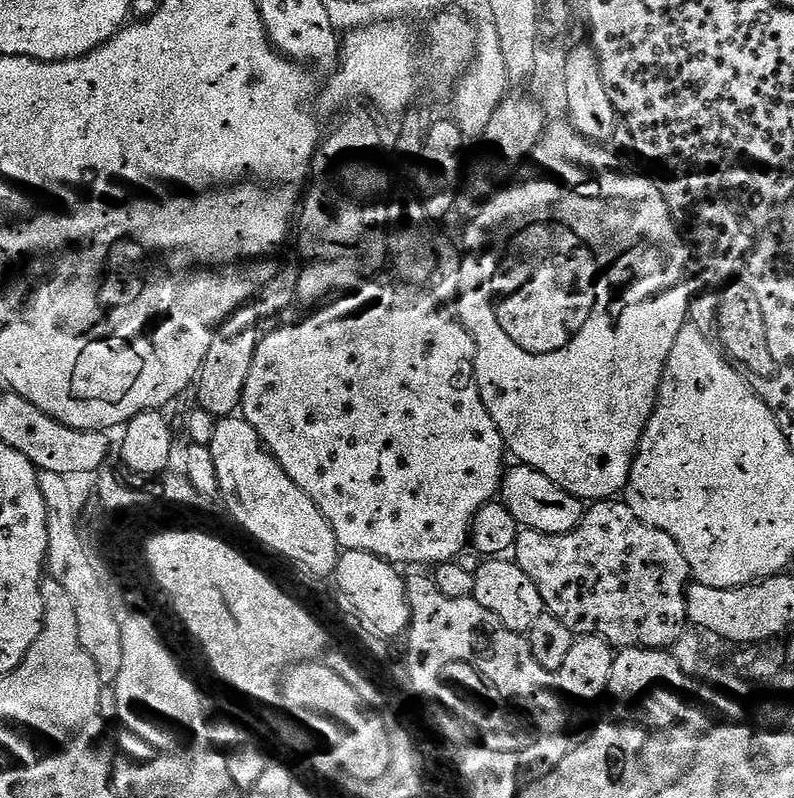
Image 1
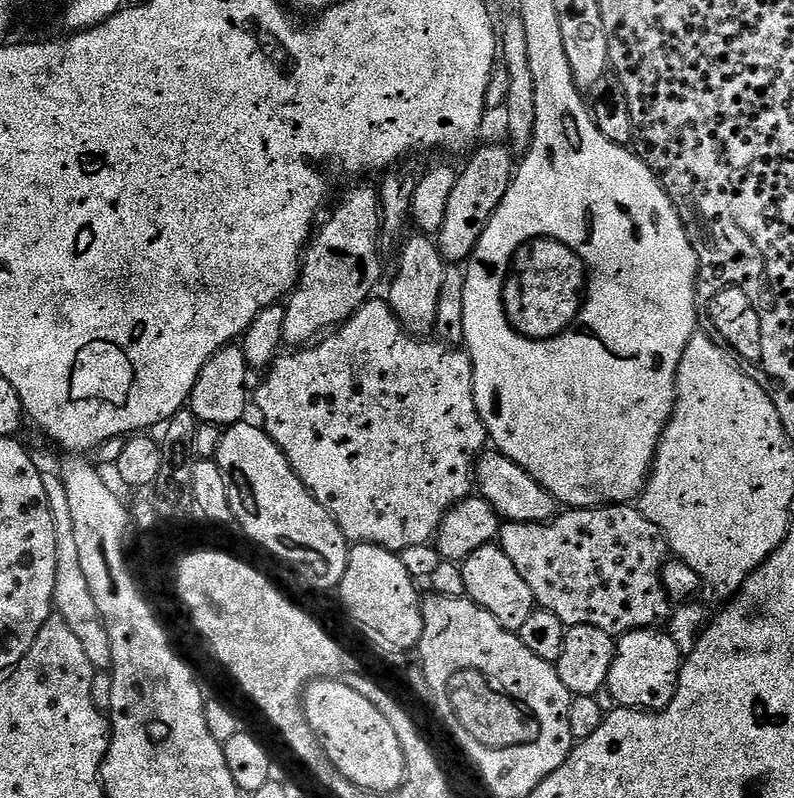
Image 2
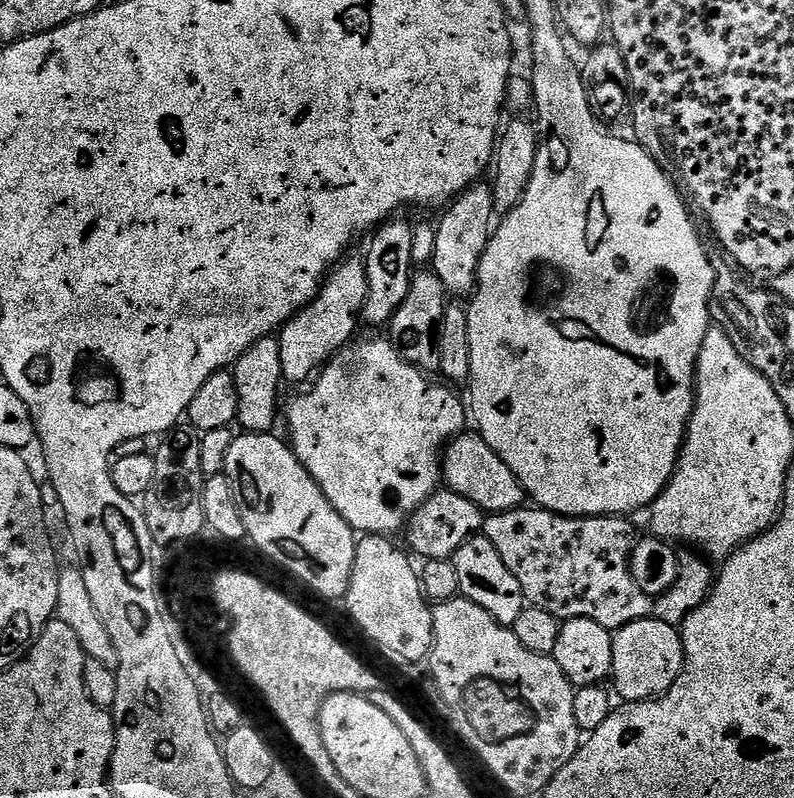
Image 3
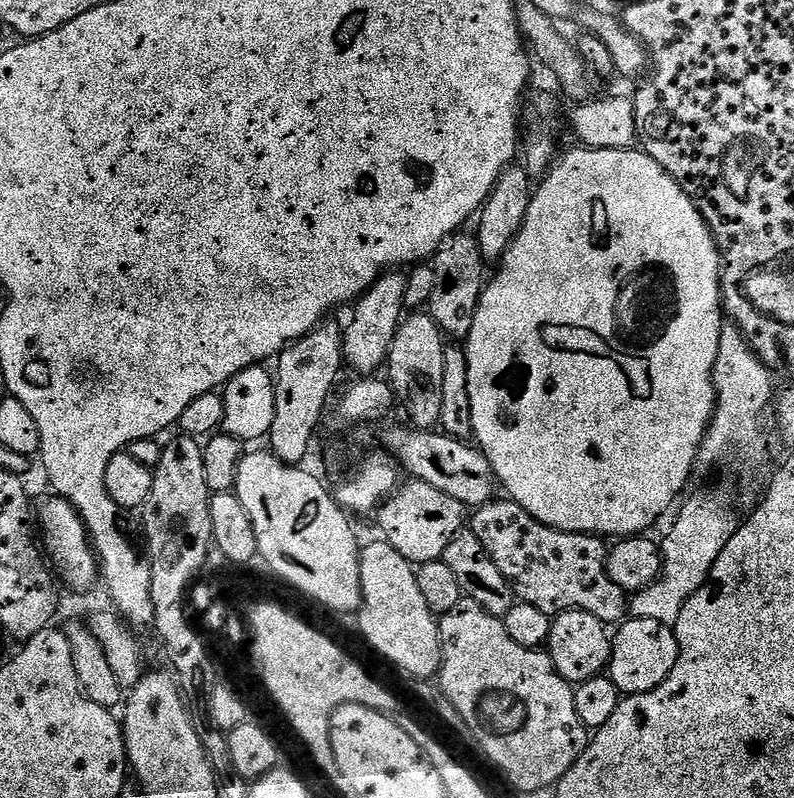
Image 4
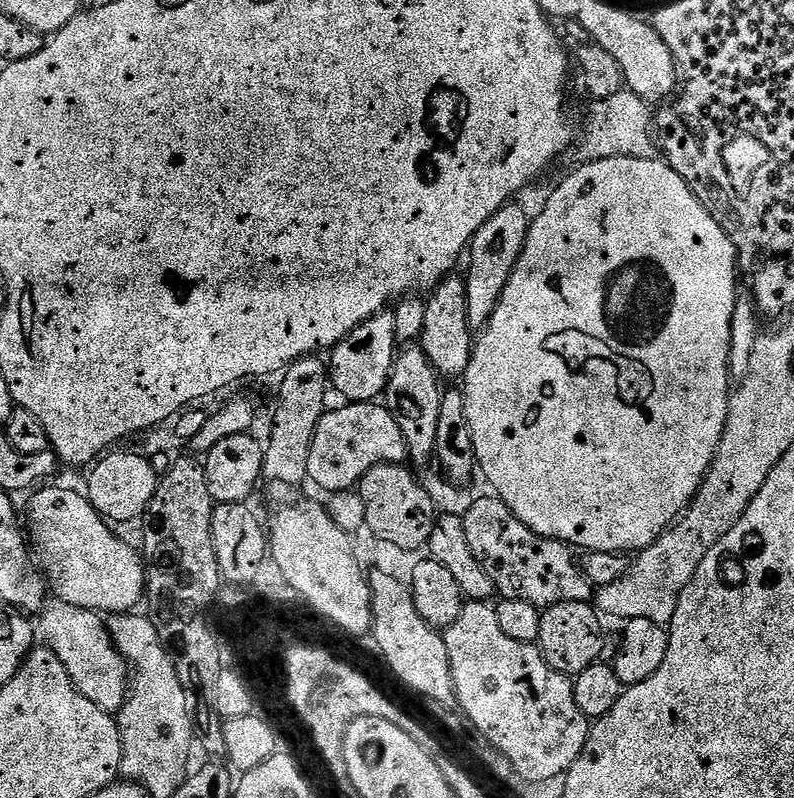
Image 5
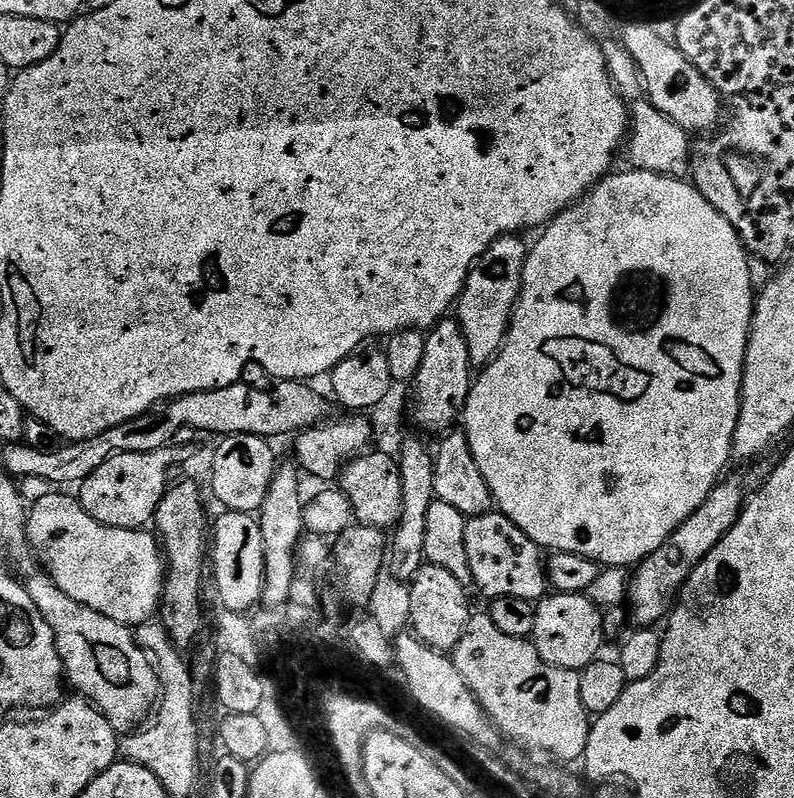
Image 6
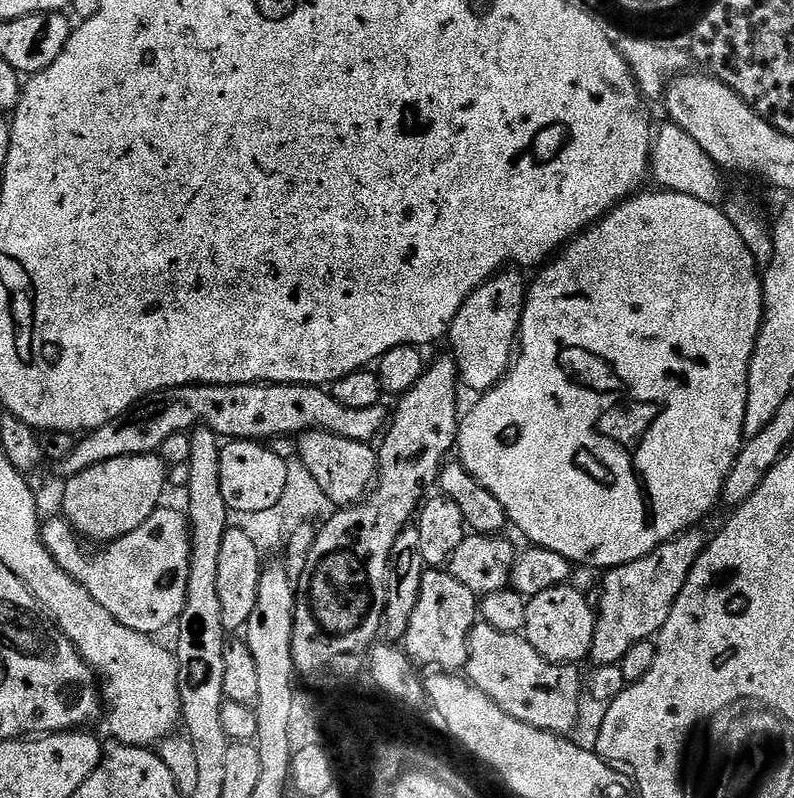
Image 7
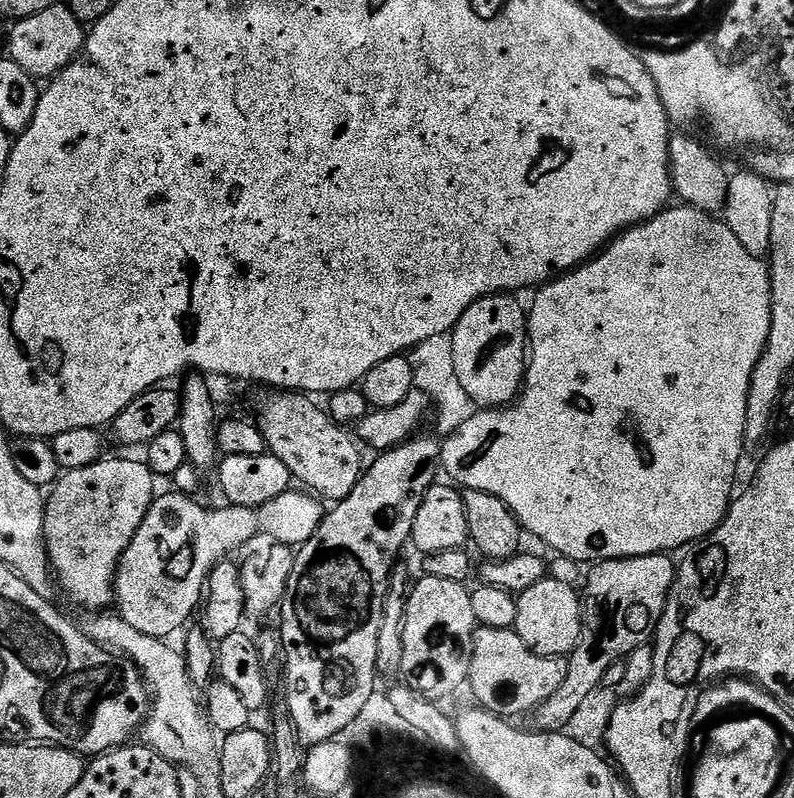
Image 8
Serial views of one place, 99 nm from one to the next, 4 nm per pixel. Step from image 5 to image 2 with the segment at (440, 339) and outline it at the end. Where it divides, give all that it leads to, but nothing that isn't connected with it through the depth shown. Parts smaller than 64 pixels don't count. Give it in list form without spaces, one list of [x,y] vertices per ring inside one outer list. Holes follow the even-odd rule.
[[[488,144],[478,149],[469,158],[468,165],[459,169],[454,191],[446,202],[446,218],[442,218],[442,230],[438,233],[440,253],[445,261],[467,261],[476,248],[478,238],[482,238],[494,210],[498,210],[502,198],[506,198],[506,190],[512,185],[514,175],[514,156],[501,144]]]

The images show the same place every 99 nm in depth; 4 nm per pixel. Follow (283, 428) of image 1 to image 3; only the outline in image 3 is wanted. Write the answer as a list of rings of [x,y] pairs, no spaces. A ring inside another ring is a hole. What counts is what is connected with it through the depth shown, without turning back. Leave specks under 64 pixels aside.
[[[391,339],[384,340],[360,340],[348,344],[340,352],[337,352],[318,375],[311,381],[309,392],[296,396],[288,404],[288,436],[292,453],[300,459],[302,466],[318,482],[322,494],[342,514],[342,518],[349,524],[353,532],[367,534],[369,536],[391,537],[405,527],[408,518],[422,507],[429,500],[433,492],[437,491],[442,484],[442,453],[450,440],[456,439],[465,431],[464,416],[466,420],[466,404],[455,396],[451,387],[440,384],[428,384],[429,377],[419,368],[415,368],[410,362],[398,354],[398,350],[392,345]]]

